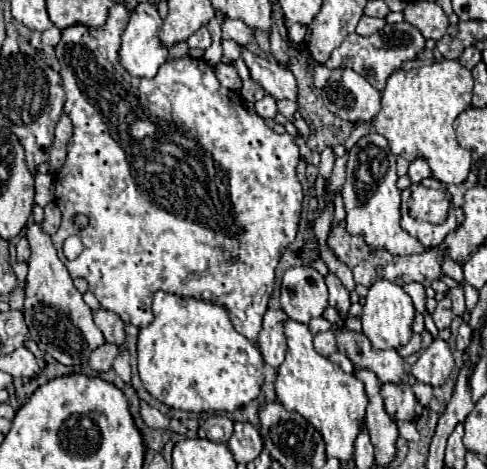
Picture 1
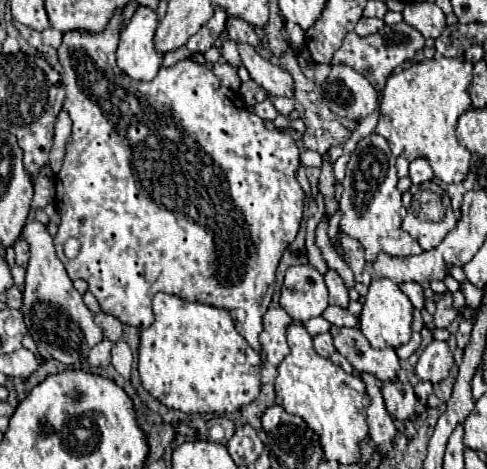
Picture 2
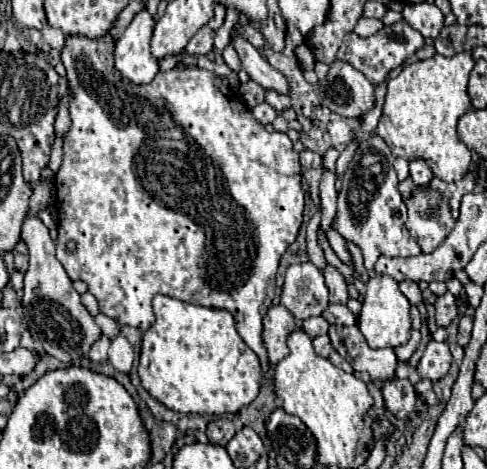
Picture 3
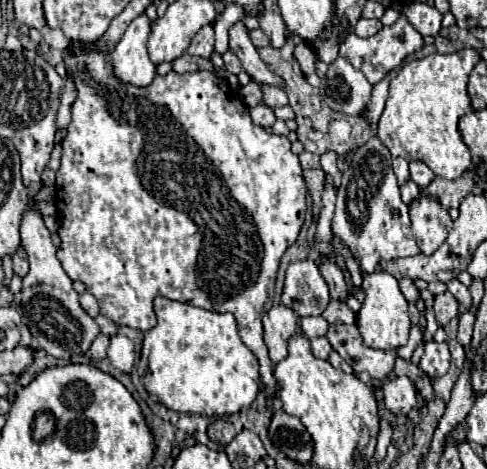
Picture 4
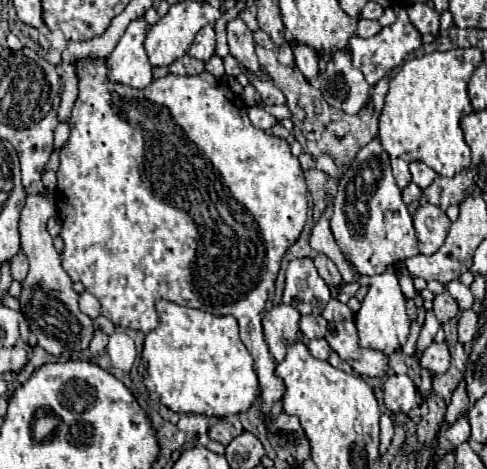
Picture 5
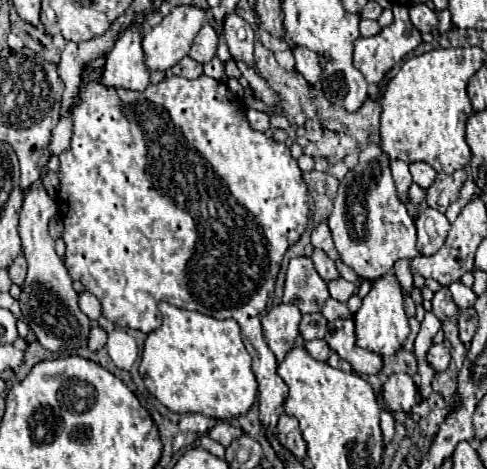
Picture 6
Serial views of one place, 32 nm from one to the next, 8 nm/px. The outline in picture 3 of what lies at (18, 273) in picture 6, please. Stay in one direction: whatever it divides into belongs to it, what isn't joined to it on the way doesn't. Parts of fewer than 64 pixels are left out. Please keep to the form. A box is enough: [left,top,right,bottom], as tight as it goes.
[14,242,28,272]

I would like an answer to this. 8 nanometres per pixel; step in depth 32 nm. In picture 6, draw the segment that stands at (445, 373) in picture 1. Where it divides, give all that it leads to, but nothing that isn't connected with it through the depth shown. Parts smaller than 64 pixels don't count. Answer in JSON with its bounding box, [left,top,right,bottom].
[428,340,452,372]

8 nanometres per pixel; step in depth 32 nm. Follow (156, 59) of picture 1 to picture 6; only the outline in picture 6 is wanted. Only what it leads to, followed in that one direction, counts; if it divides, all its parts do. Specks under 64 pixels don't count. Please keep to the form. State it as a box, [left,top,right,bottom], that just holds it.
[102,28,150,90]

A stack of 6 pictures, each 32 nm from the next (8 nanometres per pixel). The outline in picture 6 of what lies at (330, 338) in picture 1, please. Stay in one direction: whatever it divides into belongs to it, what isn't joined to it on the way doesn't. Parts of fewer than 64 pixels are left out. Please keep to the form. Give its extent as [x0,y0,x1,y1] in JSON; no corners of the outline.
[306,340,330,362]

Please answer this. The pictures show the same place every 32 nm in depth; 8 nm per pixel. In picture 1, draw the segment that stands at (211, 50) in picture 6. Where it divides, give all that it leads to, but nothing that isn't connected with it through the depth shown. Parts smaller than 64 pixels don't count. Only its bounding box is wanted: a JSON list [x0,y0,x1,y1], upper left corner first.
[188,26,212,50]

